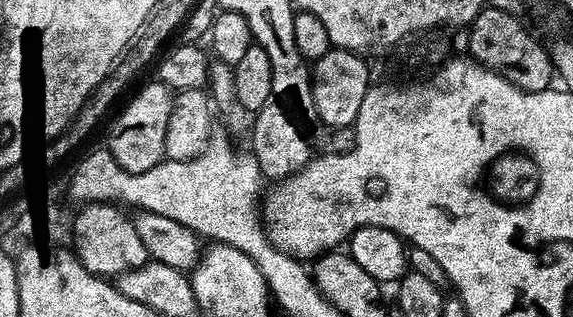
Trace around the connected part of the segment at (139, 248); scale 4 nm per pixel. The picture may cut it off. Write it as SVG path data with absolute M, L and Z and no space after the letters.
M89 202L77 217L71 220L71 240L77 243L75 254L83 267L94 276L116 278L122 272L143 266L150 259L149 251L143 246L143 238L139 238L139 230L135 230L132 219L120 212L113 202Z

